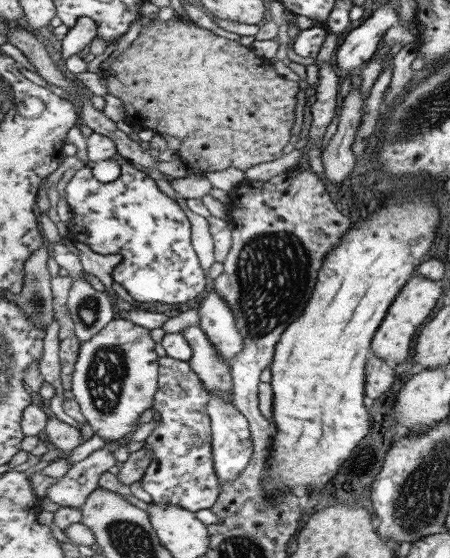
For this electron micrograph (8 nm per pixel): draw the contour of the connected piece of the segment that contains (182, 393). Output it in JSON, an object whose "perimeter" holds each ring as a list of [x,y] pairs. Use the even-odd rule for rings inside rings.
{"perimeter":[[[165,355],[159,357],[156,363],[158,383],[150,408],[159,414],[159,420],[143,439],[142,448],[150,452],[150,461],[139,481],[141,488],[150,494],[151,503],[175,505],[195,514],[203,508],[210,509],[220,491],[220,480],[215,474],[210,451],[210,420],[204,409],[208,394],[199,377],[190,369],[188,361],[175,360]]]}

